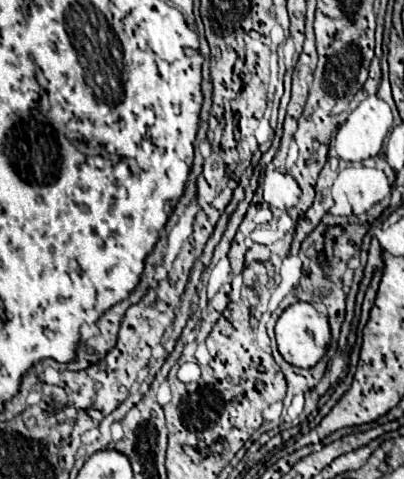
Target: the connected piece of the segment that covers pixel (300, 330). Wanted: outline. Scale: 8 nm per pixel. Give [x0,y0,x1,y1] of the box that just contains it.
[275,301,331,369]

